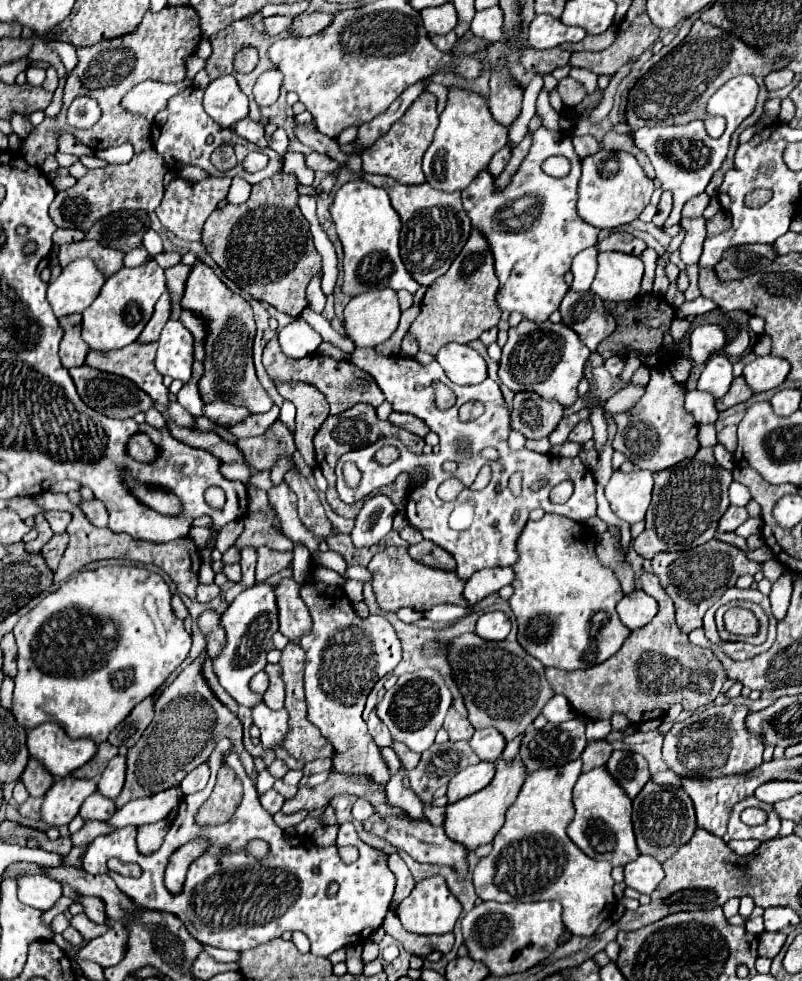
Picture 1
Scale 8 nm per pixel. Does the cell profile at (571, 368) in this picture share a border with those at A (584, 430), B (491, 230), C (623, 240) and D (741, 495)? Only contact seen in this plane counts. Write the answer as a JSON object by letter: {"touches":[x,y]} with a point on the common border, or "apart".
{"A":"apart","B":{"touches":[535,321]},"C":"apart","D":"apart"}

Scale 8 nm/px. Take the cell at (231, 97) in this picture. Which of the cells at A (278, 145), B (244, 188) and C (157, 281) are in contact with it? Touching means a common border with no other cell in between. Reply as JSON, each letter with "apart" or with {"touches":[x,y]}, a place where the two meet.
{"A":"apart","B":"apart","C":"apart"}

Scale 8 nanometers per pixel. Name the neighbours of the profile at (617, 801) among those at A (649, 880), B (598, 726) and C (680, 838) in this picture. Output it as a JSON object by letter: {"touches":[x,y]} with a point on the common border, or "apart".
{"A":{"touches":[631,861]},"B":"apart","C":{"touches":[633,828]}}

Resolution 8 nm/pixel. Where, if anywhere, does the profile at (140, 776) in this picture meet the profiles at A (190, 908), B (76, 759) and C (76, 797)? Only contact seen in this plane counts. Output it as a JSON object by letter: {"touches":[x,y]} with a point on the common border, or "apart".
{"A":{"touches":[236,753]},"B":"apart","C":"apart"}

